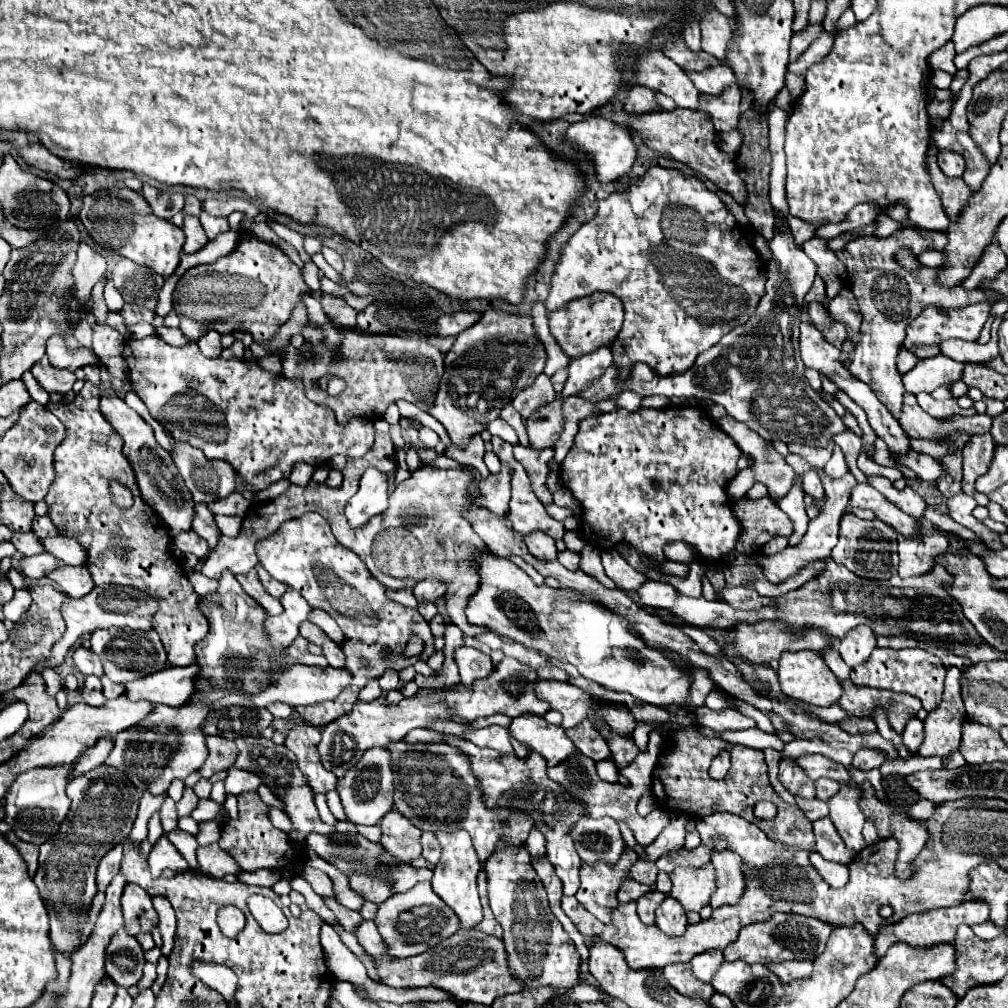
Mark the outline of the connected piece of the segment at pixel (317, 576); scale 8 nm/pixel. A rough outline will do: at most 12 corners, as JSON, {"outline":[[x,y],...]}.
{"outline":[[317,512],[257,542],[261,566],[343,630],[355,696],[419,610],[389,600]]}

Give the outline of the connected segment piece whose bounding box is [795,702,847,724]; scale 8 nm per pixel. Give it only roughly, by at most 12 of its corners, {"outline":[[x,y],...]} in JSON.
{"outline":[[803,702],[795,704],[817,714],[823,722],[839,724],[847,718],[839,704],[829,708],[807,706]]}

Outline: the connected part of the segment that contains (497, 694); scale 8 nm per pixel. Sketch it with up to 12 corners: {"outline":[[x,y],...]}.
{"outline":[[503,658],[489,678],[419,690],[395,708],[355,702],[329,722],[321,764],[343,776],[373,746],[431,720],[545,716],[539,676]]}

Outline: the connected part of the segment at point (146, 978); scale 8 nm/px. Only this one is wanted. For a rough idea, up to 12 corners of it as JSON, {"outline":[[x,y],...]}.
{"outline":[[147,962],[143,978],[137,982],[139,990],[149,988],[155,982],[155,966]]}

